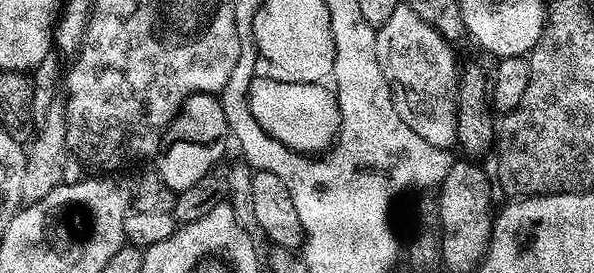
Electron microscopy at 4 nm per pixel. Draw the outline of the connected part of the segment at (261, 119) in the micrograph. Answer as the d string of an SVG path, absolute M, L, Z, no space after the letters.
M257 76L251 81L247 103L257 124L261 124L269 136L291 150L311 156L326 151L339 133L339 99L325 87L318 82L283 83L268 76Z

